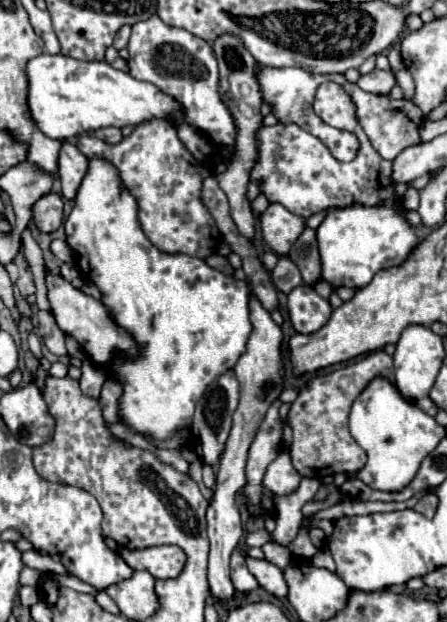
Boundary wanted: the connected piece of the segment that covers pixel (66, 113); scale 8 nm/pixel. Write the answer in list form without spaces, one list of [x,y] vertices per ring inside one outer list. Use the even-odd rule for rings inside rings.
[[[40,54],[32,58],[26,66],[28,76],[28,110],[36,122],[36,126],[54,140],[68,140],[76,138],[82,132],[94,132],[106,126],[136,126],[148,118],[182,118],[182,110],[178,102],[172,102],[166,94],[160,94],[156,86],[148,82],[138,82],[130,74],[122,70],[114,70],[108,62],[80,62],[74,58],[66,58],[62,54],[50,56]]]

